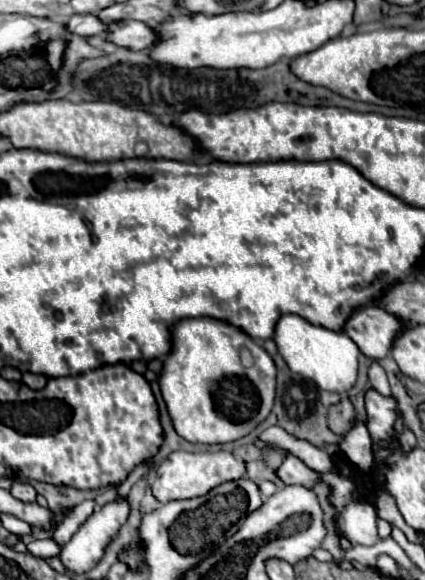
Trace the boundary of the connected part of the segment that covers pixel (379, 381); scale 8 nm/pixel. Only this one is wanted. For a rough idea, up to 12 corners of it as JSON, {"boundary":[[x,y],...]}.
{"boundary":[[378,362],[368,368],[370,384],[390,396],[386,372]]}

